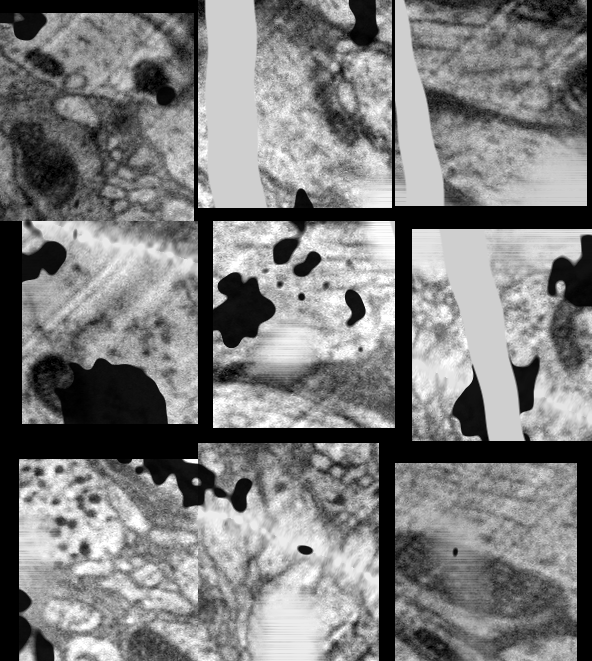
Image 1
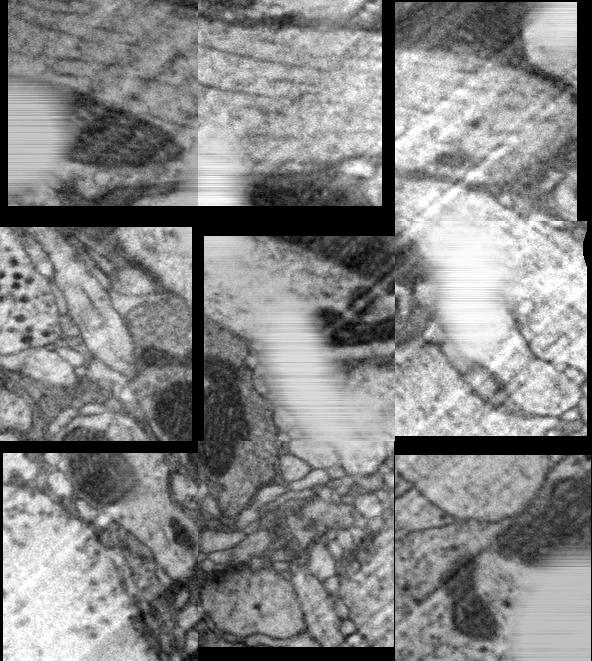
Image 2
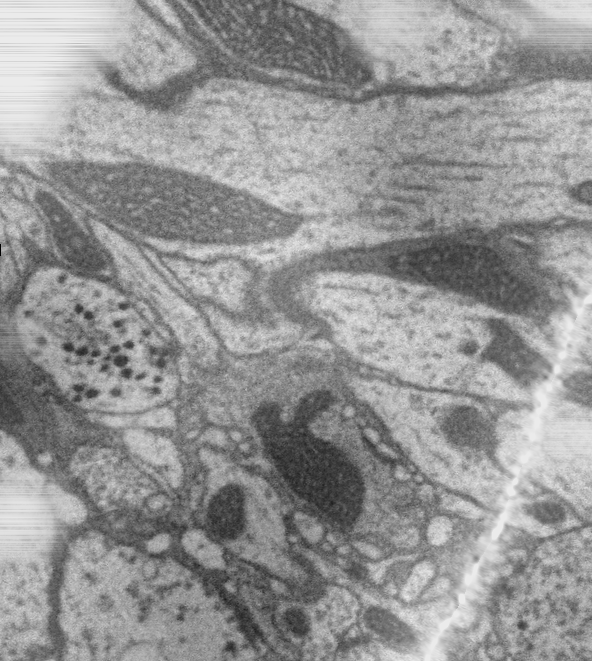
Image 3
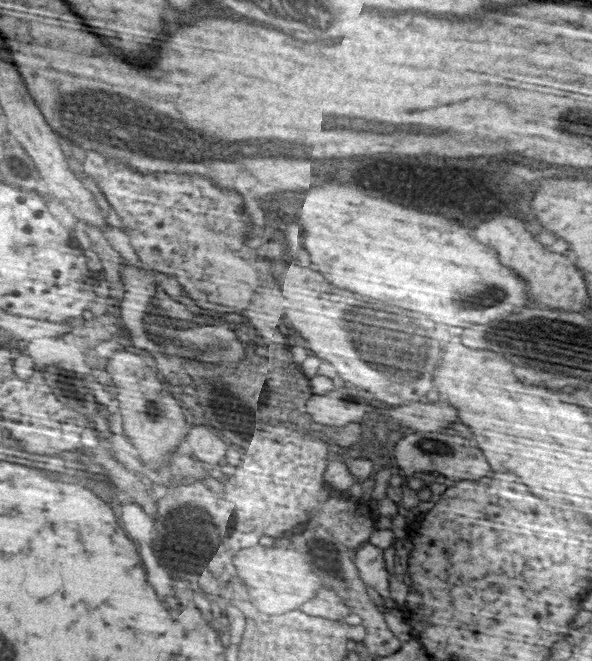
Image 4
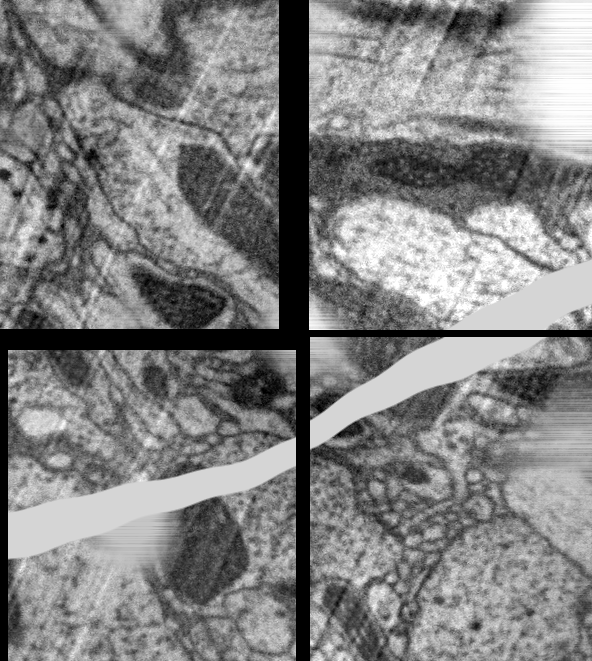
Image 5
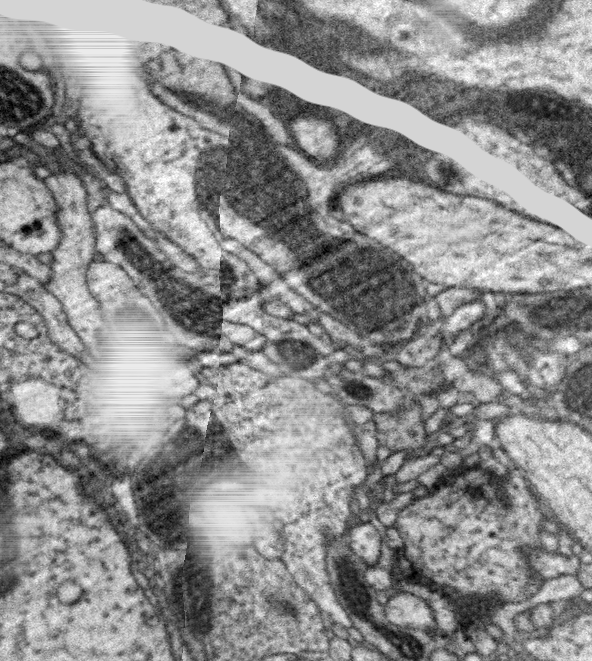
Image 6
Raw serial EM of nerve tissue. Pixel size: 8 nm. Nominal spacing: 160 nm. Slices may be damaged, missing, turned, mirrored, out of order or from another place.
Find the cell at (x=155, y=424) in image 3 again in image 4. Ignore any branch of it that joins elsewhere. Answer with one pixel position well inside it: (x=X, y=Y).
(x=28, y=328)

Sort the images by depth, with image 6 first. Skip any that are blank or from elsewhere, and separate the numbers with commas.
6, 5, 4, 3, 2, 1

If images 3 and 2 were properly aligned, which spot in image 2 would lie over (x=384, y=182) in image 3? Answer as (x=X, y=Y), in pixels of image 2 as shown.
(x=267, y=117)

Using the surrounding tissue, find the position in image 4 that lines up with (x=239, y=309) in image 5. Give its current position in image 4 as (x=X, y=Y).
(x=259, y=352)

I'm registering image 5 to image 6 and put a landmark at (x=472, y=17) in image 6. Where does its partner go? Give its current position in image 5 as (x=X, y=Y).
(x=459, y=63)

